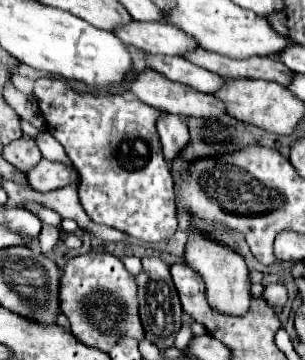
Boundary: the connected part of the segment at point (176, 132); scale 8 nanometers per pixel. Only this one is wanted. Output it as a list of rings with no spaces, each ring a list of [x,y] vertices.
[[[165,113],[159,121],[157,121],[157,131],[163,143],[163,155],[167,159],[169,165],[173,165],[173,161],[179,157],[179,153],[185,149],[185,143],[189,143],[189,131],[187,131],[187,123],[183,121],[181,115],[171,115]]]

